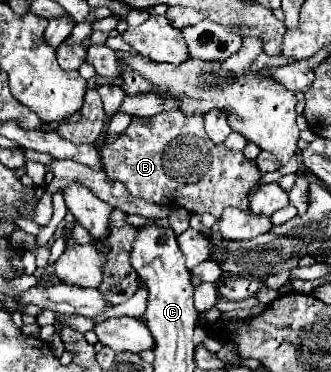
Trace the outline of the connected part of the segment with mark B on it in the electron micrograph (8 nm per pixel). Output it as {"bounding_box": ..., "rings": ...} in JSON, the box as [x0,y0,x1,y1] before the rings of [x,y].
{"bounding_box":[100,110,262,218],"rings":[[[180,110],[162,112],[150,118],[134,116],[132,124],[122,130],[114,142],[100,144],[100,156],[108,178],[120,180],[132,196],[160,206],[180,206],[186,208],[190,214],[210,212],[216,218],[220,218],[222,210],[228,206],[248,208],[246,196],[262,178],[262,172],[258,170],[256,162],[246,160],[242,152],[228,150],[224,144],[214,144],[208,138],[204,130],[204,114],[184,116]]]}

